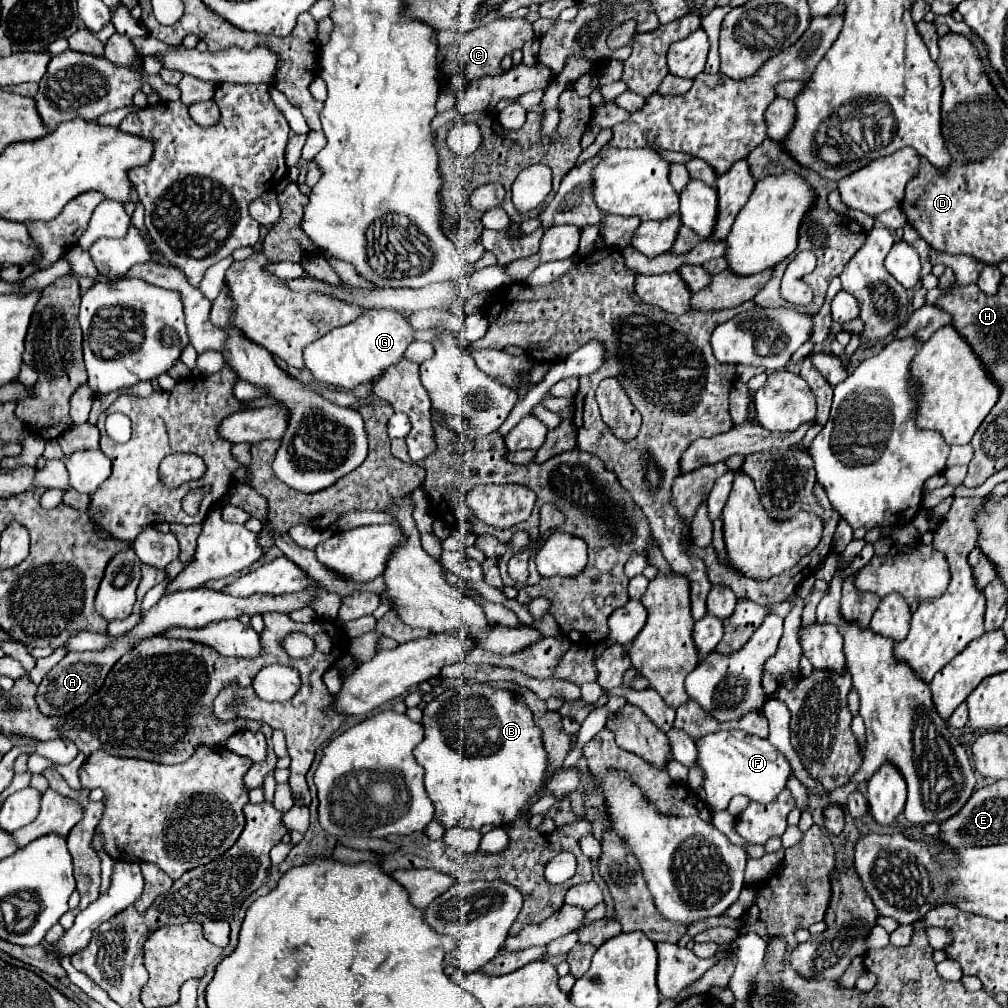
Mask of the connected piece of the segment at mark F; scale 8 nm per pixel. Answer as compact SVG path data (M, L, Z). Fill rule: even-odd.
M731 730L731 732L715 732L699 738L695 742L697 746L697 764L705 770L705 792L707 792L707 806L711 812L727 810L727 804L733 796L743 794L755 802L773 802L781 790L785 788L791 766L785 760L785 756L775 750L775 746L769 744L769 740L755 738L751 734L743 734L743 730Z

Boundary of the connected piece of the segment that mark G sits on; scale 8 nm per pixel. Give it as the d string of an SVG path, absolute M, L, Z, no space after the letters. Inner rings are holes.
M371 308L365 310L351 324L339 326L327 332L317 342L311 342L311 346L307 346L307 350L303 352L305 366L317 382L351 390L361 382L371 382L389 366L399 362L411 342L413 342L413 326L407 316L403 316L397 310Z

